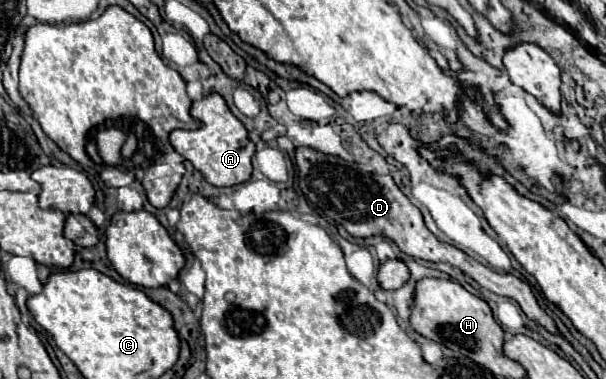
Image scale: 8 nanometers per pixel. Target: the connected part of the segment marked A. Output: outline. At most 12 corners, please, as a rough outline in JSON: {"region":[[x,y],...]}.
{"region":[[217,93],[191,105],[201,127],[171,131],[215,187],[251,177],[255,145]]}

